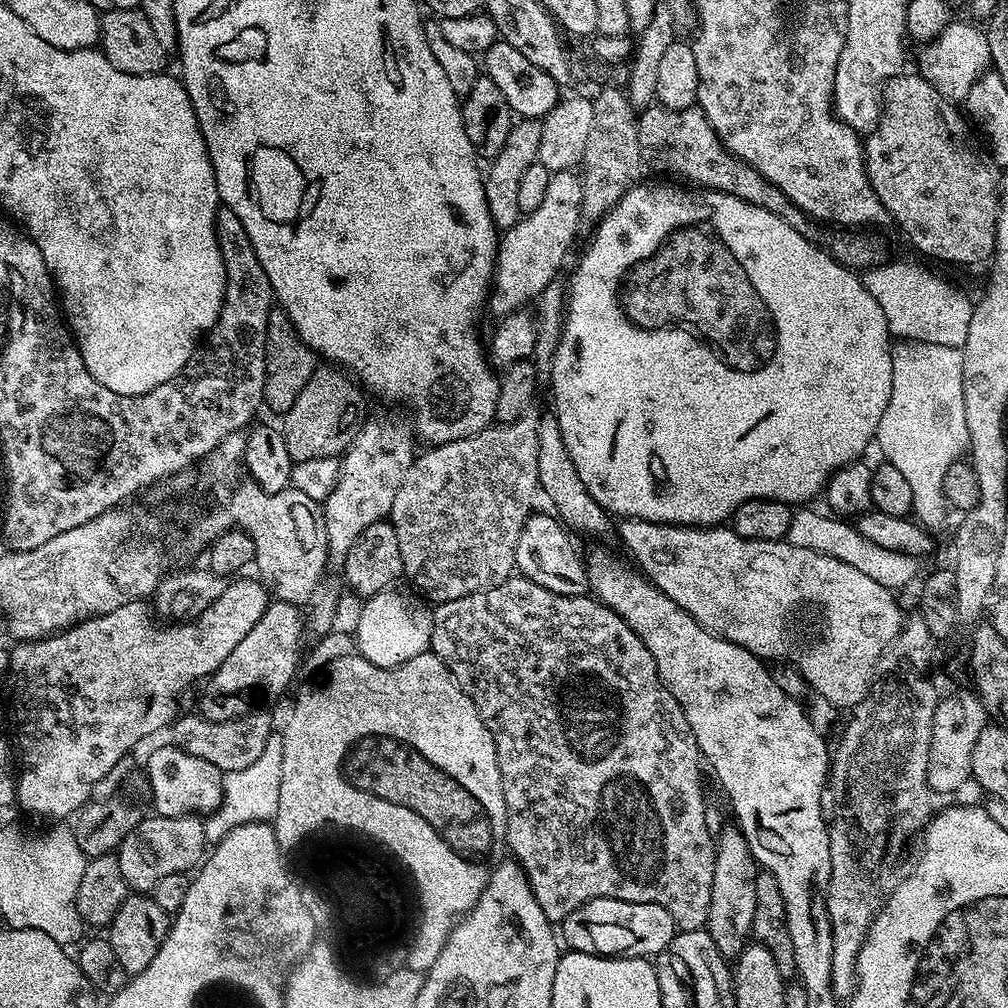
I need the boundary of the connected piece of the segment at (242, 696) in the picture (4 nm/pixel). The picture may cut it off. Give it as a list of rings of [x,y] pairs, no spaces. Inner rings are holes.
[[[273,599],[262,618],[258,618],[254,630],[250,630],[250,634],[246,634],[246,638],[242,638],[242,642],[234,646],[230,658],[226,658],[226,662],[222,662],[222,666],[218,666],[218,670],[207,677],[203,685],[204,693],[200,696],[199,715],[214,722],[226,722],[239,716],[249,716],[257,710],[267,709],[267,704],[274,703],[291,686],[292,679],[297,679],[302,649],[305,647],[304,636],[306,637],[306,620],[301,609],[297,605]]]

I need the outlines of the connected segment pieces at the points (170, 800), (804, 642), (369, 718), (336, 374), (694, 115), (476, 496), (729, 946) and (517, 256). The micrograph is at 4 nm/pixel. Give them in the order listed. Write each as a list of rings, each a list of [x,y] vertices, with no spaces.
[[[175,746],[156,748],[148,756],[148,790],[150,804],[157,816],[200,816],[220,807],[223,800],[225,773],[194,754],[186,754]]]
[[[627,518],[621,519],[618,524],[618,532],[620,528],[620,540],[625,544],[626,547],[632,551],[631,559],[635,561],[638,565],[639,571],[643,572],[645,576],[648,577],[649,580],[652,581],[653,584],[656,585],[658,590],[662,590],[666,593],[666,595],[675,602],[678,606],[682,606],[682,610],[686,610],[689,612],[693,618],[696,619],[704,628],[709,628],[713,634],[716,636],[721,636],[722,638],[726,638],[730,642],[734,642],[738,646],[742,646],[746,650],[750,650],[750,654],[754,654],[759,660],[765,662],[773,662],[772,660],[785,660],[788,664],[793,664],[794,667],[800,671],[800,676],[805,680],[806,683],[809,684],[810,687],[813,688],[814,691],[817,692],[818,695],[821,696],[824,700],[829,700],[830,703],[833,704],[836,708],[845,708],[845,710],[851,710],[856,707],[856,705],[861,704],[866,697],[868,697],[869,691],[872,687],[872,682],[874,679],[874,673],[876,671],[876,664],[880,660],[880,655],[884,652],[884,649],[888,647],[889,644],[895,640],[898,633],[900,633],[900,629],[904,627],[904,621],[906,619],[905,613],[900,613],[900,608],[896,605],[896,600],[893,593],[886,586],[882,586],[878,582],[874,582],[874,578],[870,578],[866,574],[862,574],[862,570],[854,570],[854,566],[846,566],[846,562],[842,562],[838,558],[830,558],[826,554],[818,554],[814,550],[810,550],[809,548],[799,548],[798,546],[794,546],[793,544],[787,543],[784,540],[747,540],[746,538],[742,538],[736,533],[730,526],[713,526],[711,528],[685,528],[678,524],[655,524],[654,522],[646,522],[645,520],[629,520]]]
[[[431,650],[420,653],[417,657],[410,658],[409,661],[402,662],[401,665],[393,668],[376,666],[364,656],[353,654],[330,662],[325,668],[320,669],[314,678],[304,682],[300,693],[296,696],[292,717],[289,718],[288,725],[282,728],[282,735],[284,741],[282,742],[279,801],[277,814],[271,821],[272,829],[279,833],[279,838],[284,845],[290,845],[293,841],[300,840],[305,832],[316,828],[317,824],[326,820],[339,820],[339,823],[343,825],[355,825],[356,828],[367,829],[368,832],[375,833],[380,840],[391,844],[392,848],[395,848],[411,865],[420,883],[420,891],[423,892],[425,919],[418,925],[417,932],[420,933],[407,951],[410,954],[410,966],[413,970],[427,973],[428,968],[434,966],[434,962],[438,962],[438,954],[442,954],[444,943],[447,942],[453,928],[468,915],[471,908],[476,907],[482,890],[492,876],[492,869],[500,863],[506,852],[508,839],[506,802],[502,794],[502,778],[498,770],[494,738],[486,722],[482,722],[474,702],[456,685],[446,665]]]
[[[335,366],[317,367],[310,382],[302,386],[302,394],[298,394],[294,406],[290,406],[290,410],[282,416],[284,441],[286,450],[290,450],[292,461],[306,462],[312,458],[326,458],[327,456],[343,457],[348,447],[354,442],[354,438],[360,433],[362,423],[360,411],[364,408],[364,396],[366,397],[365,389],[349,373]]]
[[[659,106],[643,109],[639,113],[636,129],[642,158],[651,171],[653,168],[656,172],[665,172],[668,175],[665,177],[668,178],[681,176],[684,179],[681,181],[704,190],[728,192],[754,206],[762,206],[762,210],[770,210],[770,214],[778,214],[803,236],[815,237],[817,225],[805,216],[798,206],[794,206],[790,198],[786,198],[786,194],[778,190],[778,186],[762,178],[762,174],[758,174],[758,170],[750,167],[745,160],[732,155],[710,126],[704,111],[698,106],[682,110]]]
[[[528,413],[520,419],[508,424],[494,424],[484,428],[476,435],[456,439],[454,442],[433,445],[430,449],[424,450],[413,459],[410,470],[402,480],[398,493],[394,498],[388,521],[394,526],[398,539],[398,550],[401,551],[404,576],[429,603],[445,604],[450,601],[457,601],[458,598],[468,597],[470,594],[484,592],[500,585],[513,575],[516,568],[516,556],[518,538],[524,529],[525,522],[533,513],[534,502],[540,494],[538,480],[538,422],[539,417],[535,413]]]
[[[729,822],[721,832],[718,832],[715,841],[714,886],[710,892],[710,914],[706,930],[725,961],[732,962],[744,953],[752,936],[752,923],[758,902],[756,893],[758,865],[752,857],[746,838],[735,823]]]
[[[575,171],[551,173],[542,202],[499,237],[496,270],[492,274],[492,289],[486,301],[487,311],[492,311],[493,317],[499,318],[531,305],[543,287],[561,271],[560,267],[576,240],[576,230],[582,226],[583,186],[583,179]]]

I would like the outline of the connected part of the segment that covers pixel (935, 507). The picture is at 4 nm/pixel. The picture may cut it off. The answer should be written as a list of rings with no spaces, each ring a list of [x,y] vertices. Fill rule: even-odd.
[[[903,340],[893,347],[892,350],[892,389],[890,390],[890,402],[882,414],[882,422],[878,422],[875,443],[880,444],[880,452],[884,455],[883,459],[894,466],[894,470],[902,470],[902,478],[906,478],[906,483],[910,485],[910,494],[912,495],[912,512],[915,519],[919,521],[925,529],[936,528],[944,520],[944,515],[950,512],[948,499],[944,497],[944,479],[946,470],[961,459],[960,456],[969,451],[968,427],[966,426],[966,406],[964,405],[964,395],[962,394],[962,370],[964,369],[964,353],[961,349],[951,348],[950,346],[938,346],[931,342],[922,342],[914,340]]]

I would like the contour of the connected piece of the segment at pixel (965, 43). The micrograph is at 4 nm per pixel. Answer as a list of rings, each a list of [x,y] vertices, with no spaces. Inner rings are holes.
[[[948,24],[938,38],[923,45],[921,52],[924,53],[920,56],[919,75],[928,79],[938,94],[953,102],[964,102],[970,94],[970,88],[989,71],[992,63],[987,31],[972,24]]]

